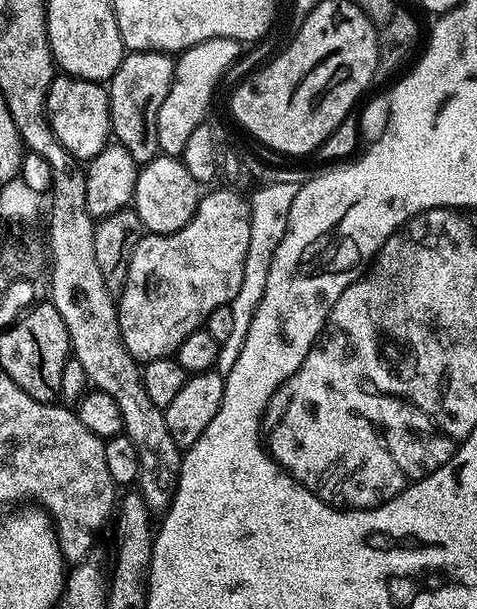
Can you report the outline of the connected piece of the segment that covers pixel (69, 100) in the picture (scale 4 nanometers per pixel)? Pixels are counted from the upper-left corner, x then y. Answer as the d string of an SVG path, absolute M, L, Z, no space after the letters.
M54 75L45 100L49 125L59 142L75 159L88 162L105 149L111 140L109 126L109 93L104 83L78 80L76 76Z

